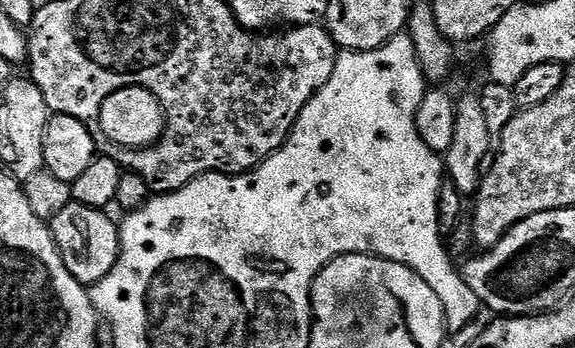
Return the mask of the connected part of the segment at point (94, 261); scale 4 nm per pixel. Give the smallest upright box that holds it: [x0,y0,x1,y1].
[49,200,122,288]

